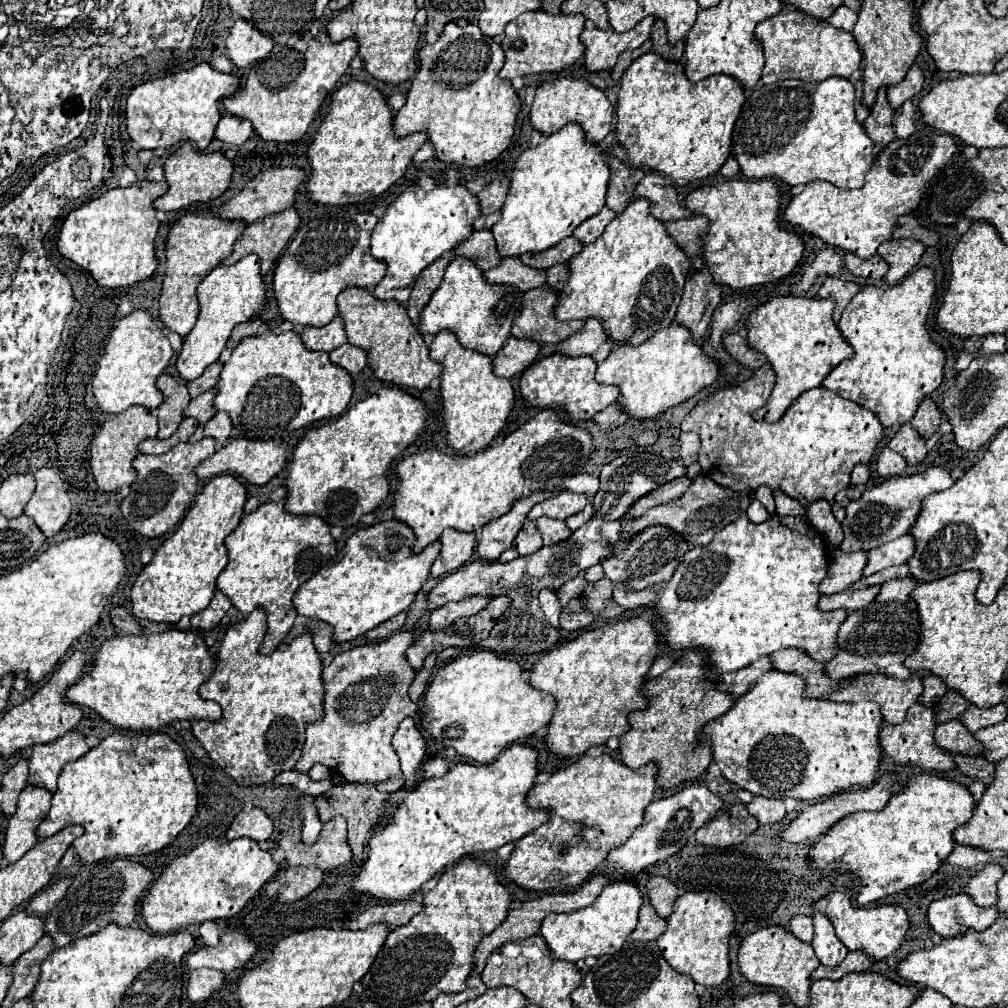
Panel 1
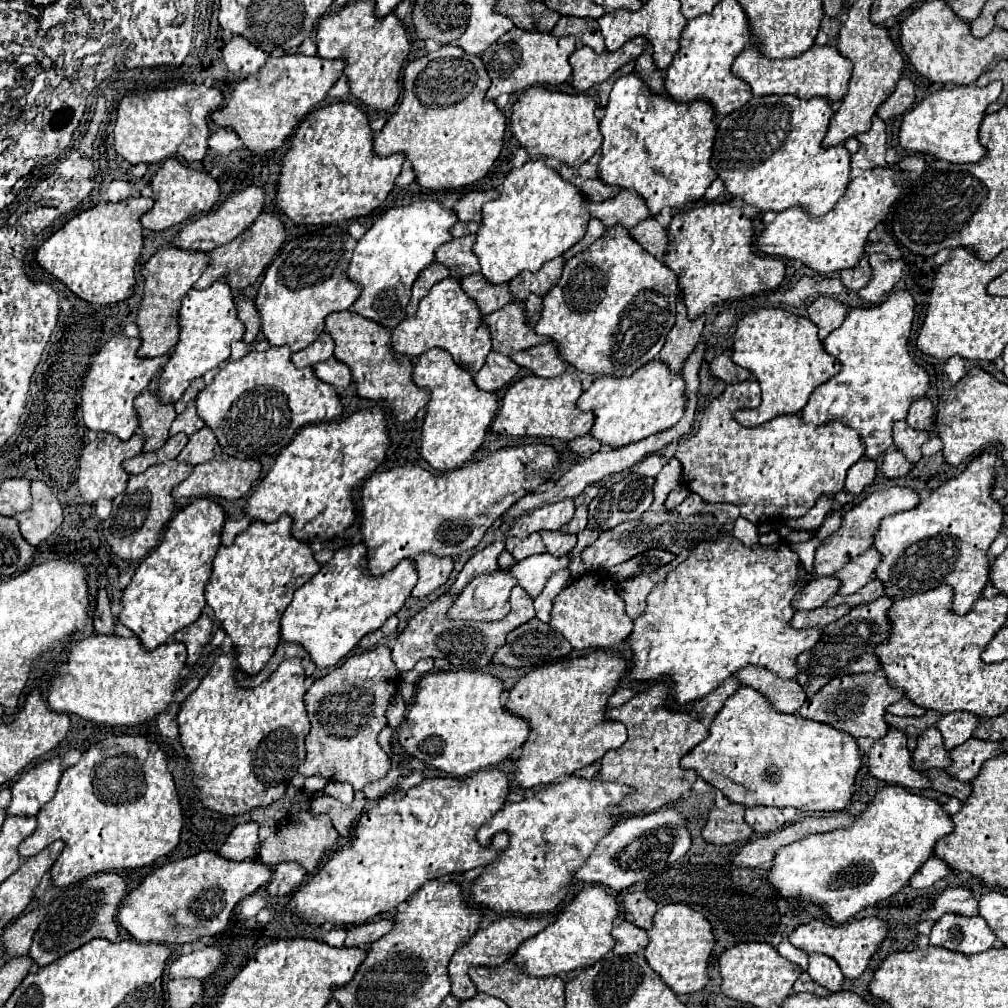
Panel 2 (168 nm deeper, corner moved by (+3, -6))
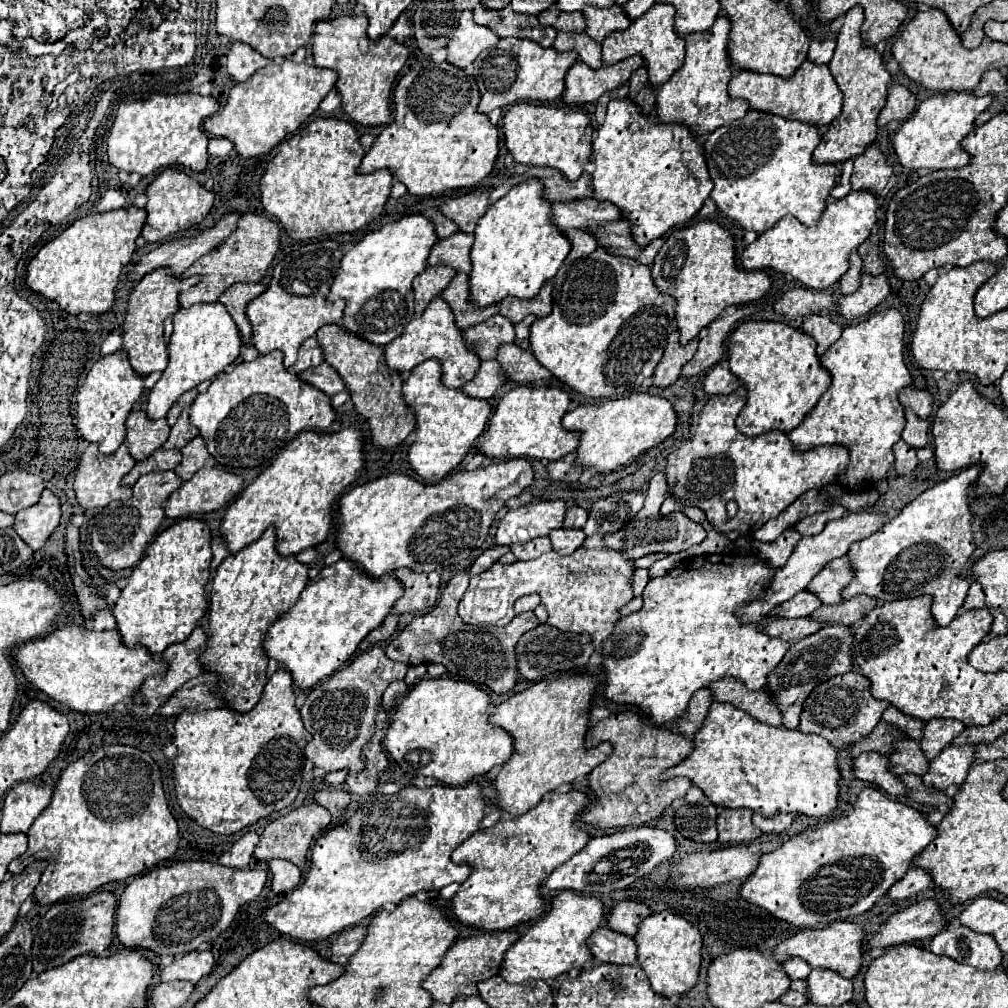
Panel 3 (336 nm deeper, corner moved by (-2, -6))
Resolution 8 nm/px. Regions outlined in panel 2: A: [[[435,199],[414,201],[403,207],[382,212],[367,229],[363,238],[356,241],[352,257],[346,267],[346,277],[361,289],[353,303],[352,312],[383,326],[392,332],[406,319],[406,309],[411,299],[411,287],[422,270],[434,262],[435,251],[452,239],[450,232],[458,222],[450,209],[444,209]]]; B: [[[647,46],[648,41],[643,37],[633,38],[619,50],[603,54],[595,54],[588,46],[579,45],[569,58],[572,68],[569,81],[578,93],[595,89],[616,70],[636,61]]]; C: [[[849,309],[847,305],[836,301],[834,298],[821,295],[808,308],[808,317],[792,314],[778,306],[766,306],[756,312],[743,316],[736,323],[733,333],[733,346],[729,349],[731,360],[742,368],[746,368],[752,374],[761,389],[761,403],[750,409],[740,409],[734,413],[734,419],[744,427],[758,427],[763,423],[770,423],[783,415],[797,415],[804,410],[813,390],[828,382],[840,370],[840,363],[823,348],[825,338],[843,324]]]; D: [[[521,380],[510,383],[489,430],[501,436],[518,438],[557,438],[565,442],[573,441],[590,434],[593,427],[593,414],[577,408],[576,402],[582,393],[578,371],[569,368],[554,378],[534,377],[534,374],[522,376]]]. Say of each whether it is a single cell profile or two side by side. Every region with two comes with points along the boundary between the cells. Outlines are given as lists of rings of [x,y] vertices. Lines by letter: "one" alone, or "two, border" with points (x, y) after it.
A: one
B: one
C: two, border (808, 317), (809, 321), (817, 329), (817, 337), (821, 342)
D: one

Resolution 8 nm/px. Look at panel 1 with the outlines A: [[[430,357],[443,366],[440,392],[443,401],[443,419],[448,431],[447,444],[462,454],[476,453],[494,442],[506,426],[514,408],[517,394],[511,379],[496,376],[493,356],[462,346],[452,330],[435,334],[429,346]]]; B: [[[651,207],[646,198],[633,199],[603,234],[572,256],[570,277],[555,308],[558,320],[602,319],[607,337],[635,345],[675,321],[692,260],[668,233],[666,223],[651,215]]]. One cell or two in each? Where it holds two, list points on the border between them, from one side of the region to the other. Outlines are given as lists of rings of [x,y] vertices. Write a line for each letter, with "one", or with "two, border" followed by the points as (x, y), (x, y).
A: one
B: one

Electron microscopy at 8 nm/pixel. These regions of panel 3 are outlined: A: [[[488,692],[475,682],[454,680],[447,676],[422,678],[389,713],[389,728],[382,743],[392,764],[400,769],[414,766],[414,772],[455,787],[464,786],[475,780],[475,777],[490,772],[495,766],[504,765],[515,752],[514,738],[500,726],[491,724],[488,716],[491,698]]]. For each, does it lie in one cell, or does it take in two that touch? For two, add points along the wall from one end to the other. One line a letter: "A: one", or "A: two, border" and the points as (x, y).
A: one

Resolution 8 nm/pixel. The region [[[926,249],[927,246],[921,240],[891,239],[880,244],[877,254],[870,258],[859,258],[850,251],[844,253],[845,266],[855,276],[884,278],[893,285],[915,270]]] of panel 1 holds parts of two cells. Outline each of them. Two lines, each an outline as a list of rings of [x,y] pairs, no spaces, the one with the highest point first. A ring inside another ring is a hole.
[[[912,238],[891,239],[880,244],[877,253],[888,262],[889,267],[883,278],[890,285],[902,281],[907,274],[915,270],[926,249],[927,246],[921,240]]]
[[[853,252],[844,253],[845,266],[855,276],[881,279],[888,273],[888,262],[878,253],[870,258],[859,258]]]

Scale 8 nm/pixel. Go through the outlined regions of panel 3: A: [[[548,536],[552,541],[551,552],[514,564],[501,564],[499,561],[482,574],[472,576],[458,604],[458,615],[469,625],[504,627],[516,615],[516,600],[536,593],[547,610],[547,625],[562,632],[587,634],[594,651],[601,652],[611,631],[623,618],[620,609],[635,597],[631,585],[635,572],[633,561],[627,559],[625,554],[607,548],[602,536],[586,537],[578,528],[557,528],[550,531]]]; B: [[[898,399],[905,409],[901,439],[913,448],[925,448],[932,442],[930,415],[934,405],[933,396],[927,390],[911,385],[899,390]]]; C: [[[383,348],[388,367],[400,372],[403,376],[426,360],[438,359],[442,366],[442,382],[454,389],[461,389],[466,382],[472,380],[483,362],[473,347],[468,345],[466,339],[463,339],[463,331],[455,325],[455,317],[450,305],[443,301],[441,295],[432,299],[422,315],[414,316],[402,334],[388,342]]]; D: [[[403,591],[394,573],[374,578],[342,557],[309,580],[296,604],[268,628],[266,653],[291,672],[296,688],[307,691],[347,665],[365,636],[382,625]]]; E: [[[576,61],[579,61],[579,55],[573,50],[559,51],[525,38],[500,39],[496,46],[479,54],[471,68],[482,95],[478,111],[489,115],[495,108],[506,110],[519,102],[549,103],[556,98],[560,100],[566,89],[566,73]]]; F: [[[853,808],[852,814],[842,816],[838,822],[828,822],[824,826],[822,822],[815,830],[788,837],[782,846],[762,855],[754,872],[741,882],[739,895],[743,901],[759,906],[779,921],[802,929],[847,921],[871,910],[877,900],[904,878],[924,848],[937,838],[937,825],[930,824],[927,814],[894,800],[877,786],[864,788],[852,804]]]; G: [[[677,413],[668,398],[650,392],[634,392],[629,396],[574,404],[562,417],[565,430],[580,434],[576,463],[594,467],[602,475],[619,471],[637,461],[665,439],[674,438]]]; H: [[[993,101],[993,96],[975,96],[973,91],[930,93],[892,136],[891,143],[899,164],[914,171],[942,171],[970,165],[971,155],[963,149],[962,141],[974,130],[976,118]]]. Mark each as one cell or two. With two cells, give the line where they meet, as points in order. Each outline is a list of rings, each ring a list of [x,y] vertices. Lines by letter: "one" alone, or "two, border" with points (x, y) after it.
A: two, border (587, 537), (581, 546), (570, 555), (562, 555), (552, 549)
B: two, border (905, 409), (911, 409), (919, 417), (929, 420)
C: one
D: one
E: one
F: one
G: one
H: one

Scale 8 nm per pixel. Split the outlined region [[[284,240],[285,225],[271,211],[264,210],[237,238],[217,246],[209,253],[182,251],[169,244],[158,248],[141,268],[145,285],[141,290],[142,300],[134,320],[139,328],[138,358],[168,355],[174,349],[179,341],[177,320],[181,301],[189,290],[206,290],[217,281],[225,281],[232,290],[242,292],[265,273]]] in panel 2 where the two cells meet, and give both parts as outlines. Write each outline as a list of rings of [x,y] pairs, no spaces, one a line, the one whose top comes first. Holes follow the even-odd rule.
[[[262,211],[257,219],[249,225],[249,228],[241,232],[237,238],[227,244],[217,246],[208,253],[205,272],[195,282],[192,289],[206,290],[217,281],[225,281],[232,290],[242,292],[265,273],[284,240],[286,240],[285,225],[271,211]]]
[[[169,244],[158,249],[141,268],[145,285],[141,290],[142,300],[139,303],[134,320],[137,328],[139,328],[138,358],[155,358],[168,355],[174,349],[177,341],[179,341],[177,320],[181,301],[205,272],[208,264],[208,253],[182,251]]]

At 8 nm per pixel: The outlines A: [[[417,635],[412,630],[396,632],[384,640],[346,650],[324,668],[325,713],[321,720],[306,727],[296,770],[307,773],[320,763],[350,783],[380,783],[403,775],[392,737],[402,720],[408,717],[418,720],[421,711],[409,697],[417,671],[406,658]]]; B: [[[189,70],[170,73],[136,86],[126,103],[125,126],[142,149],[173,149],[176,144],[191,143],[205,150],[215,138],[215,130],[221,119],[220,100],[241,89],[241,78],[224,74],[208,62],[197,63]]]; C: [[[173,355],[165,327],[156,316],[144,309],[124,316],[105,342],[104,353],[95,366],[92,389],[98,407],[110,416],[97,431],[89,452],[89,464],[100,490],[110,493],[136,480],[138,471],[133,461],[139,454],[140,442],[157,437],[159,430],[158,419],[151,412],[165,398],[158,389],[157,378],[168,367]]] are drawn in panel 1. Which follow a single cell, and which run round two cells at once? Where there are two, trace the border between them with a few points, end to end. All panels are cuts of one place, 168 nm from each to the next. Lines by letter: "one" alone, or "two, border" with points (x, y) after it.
A: one
B: one
C: two, border (150, 411), (144, 405), (134, 404), (122, 411), (109, 414)

